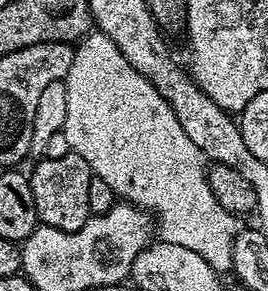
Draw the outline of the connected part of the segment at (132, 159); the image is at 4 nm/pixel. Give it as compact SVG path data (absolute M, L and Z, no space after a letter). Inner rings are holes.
M95 33L90 36L88 43L89 47L78 50L77 59L71 63L71 69L63 81L67 89L64 132L70 152L83 157L83 161L87 161L87 165L95 172L96 178L111 185L114 196L146 212L155 213L155 223L164 242L183 245L183 249L199 253L199 257L209 262L218 273L228 272L233 266L233 246L239 230L239 219L223 209L219 201L215 201L204 153L199 145L195 145L195 141L191 141L191 137L187 137L179 117L175 117L164 94L157 91L145 75L137 75L135 79L129 58L119 54L112 45L111 37ZM133 79L141 87L133 87Z

